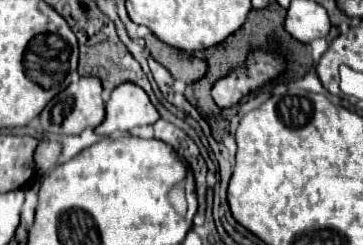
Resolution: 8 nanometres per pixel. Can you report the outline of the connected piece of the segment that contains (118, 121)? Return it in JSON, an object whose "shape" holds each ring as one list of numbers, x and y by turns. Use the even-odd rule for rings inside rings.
{"shape":[[122,84,106,102,106,120,96,128,96,134,110,136,112,132,128,132,136,126,154,124,160,118,148,94,134,84]]}

